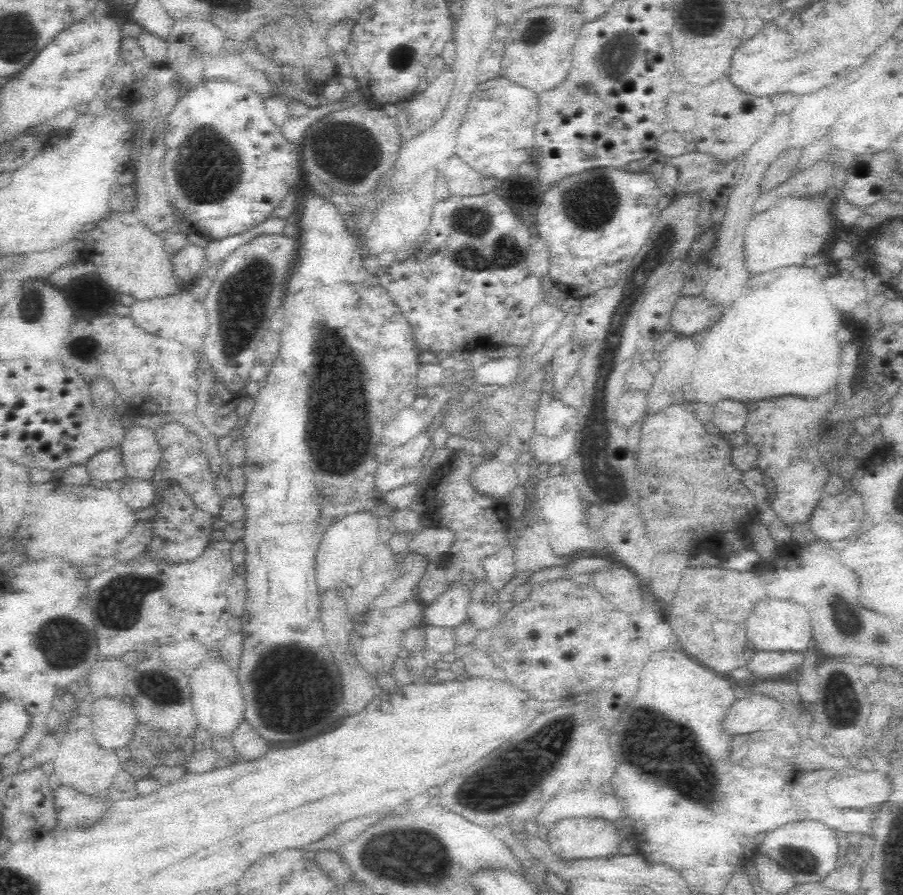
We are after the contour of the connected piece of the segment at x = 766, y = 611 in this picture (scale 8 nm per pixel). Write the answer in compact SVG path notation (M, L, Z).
M782 597L764 598L752 608L746 621L747 638L758 648L758 651L811 650L806 648L810 642L811 618L802 604L790 602Z

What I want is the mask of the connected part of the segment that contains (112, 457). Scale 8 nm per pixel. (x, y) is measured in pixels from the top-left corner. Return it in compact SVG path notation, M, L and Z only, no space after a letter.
M119 448L103 450L85 465L92 483L115 486L126 476Z

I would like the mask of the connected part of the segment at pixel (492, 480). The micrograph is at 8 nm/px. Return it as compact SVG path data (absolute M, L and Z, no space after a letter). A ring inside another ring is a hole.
M486 458L468 472L470 487L484 497L504 496L519 492L521 483L512 463Z

